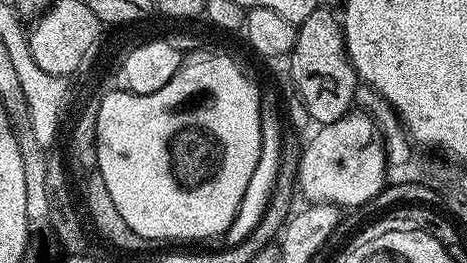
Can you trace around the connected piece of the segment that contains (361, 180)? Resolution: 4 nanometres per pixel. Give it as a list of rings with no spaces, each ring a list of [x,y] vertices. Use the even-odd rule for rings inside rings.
[[[350,113],[339,121],[318,126],[308,136],[301,153],[301,164],[297,174],[297,185],[300,194],[306,195],[310,204],[331,203],[338,209],[361,207],[371,201],[380,191],[385,190],[385,167],[387,168],[387,144],[382,138],[380,129],[370,115]]]

